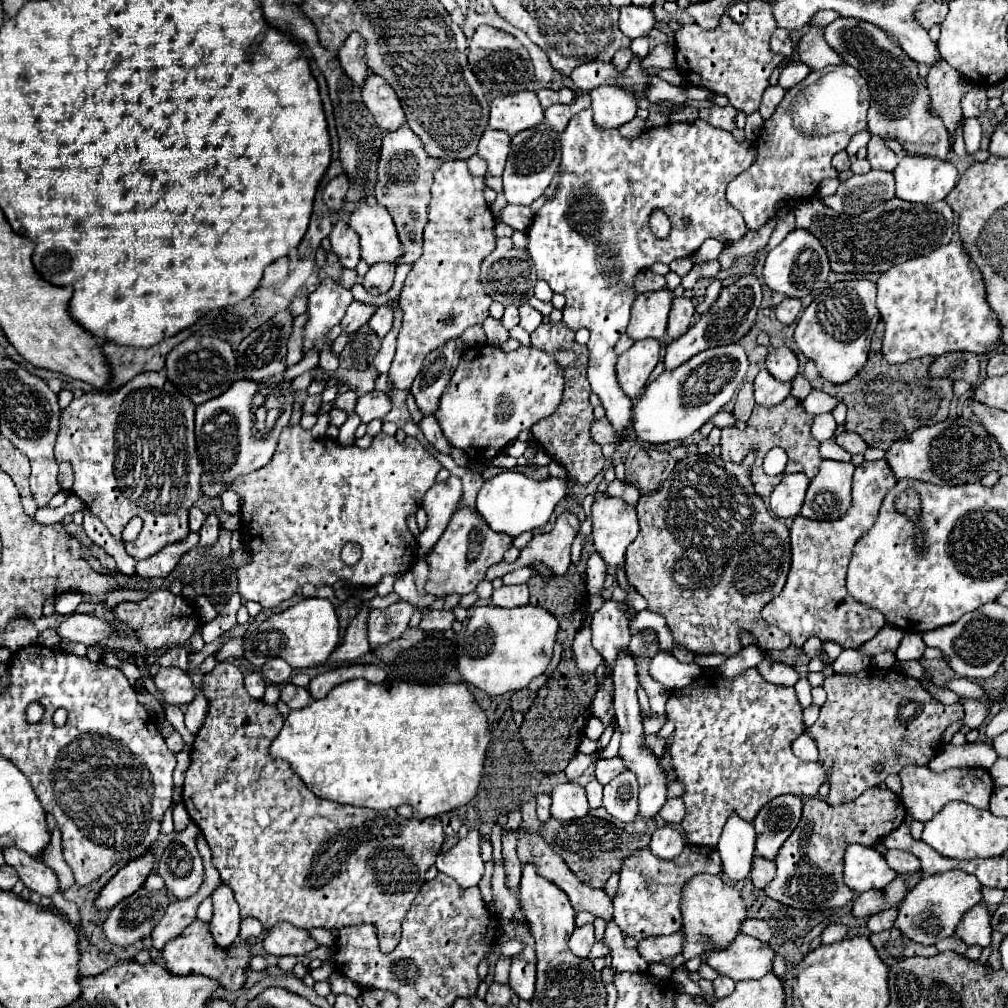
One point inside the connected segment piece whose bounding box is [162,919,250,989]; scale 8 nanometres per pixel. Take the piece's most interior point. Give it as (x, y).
(196, 951)

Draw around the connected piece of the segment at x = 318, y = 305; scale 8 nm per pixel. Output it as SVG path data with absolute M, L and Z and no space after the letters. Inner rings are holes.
M324 279L318 287L308 295L306 315L308 321L304 325L304 355L310 349L322 353L324 349L332 349L326 335L334 325L338 325L346 313L348 303L352 301L352 293L344 289L334 279Z

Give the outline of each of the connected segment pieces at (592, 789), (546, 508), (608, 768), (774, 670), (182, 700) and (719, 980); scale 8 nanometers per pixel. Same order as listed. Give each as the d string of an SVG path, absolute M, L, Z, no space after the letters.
M596 779L586 785L586 795L588 795L588 803L592 809L602 807L602 785Z
M502 471L500 475L488 479L476 497L476 511L486 519L494 531L504 531L516 537L524 531L540 529L550 521L554 507L568 495L572 495L572 485L576 481L566 477L548 477L544 481L534 481L518 471Z
M612 757L612 759L598 759L594 765L594 777L606 785L608 781L612 781L620 771L624 769L624 763L620 757Z
M764 659L758 665L758 671L762 673L764 679L768 679L768 683L776 683L776 685L794 685L800 679L794 667L784 665L780 661L772 661L772 659Z
M160 667L154 675L154 683L168 705L188 705L196 695L190 675L178 667Z
M718 975L714 979L714 991L716 991L716 997L726 997L734 991L734 981L730 977L724 977L724 975Z

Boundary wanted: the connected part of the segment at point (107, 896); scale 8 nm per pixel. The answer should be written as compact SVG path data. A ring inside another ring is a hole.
M146 853L134 861L128 861L120 871L100 889L94 899L94 907L98 909L112 909L116 903L138 891L154 867L154 855Z

